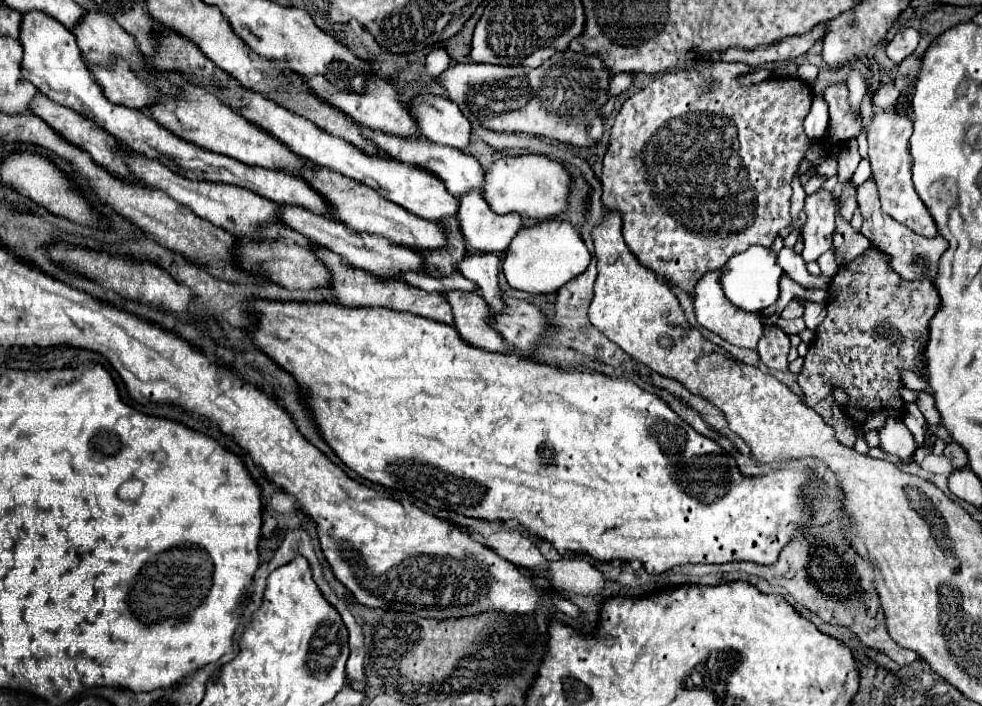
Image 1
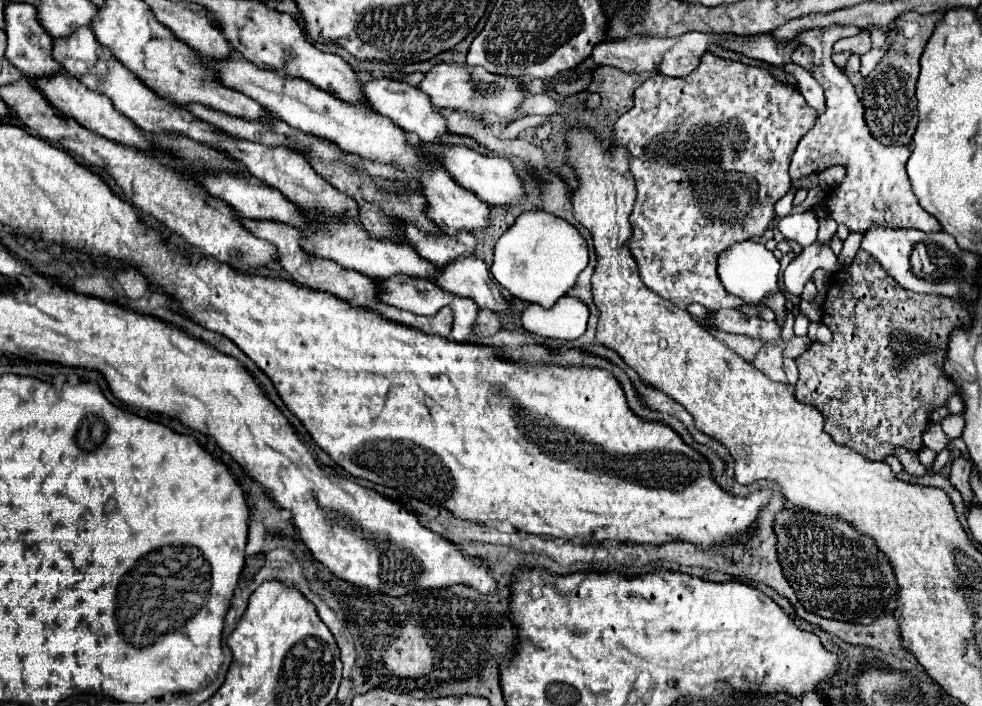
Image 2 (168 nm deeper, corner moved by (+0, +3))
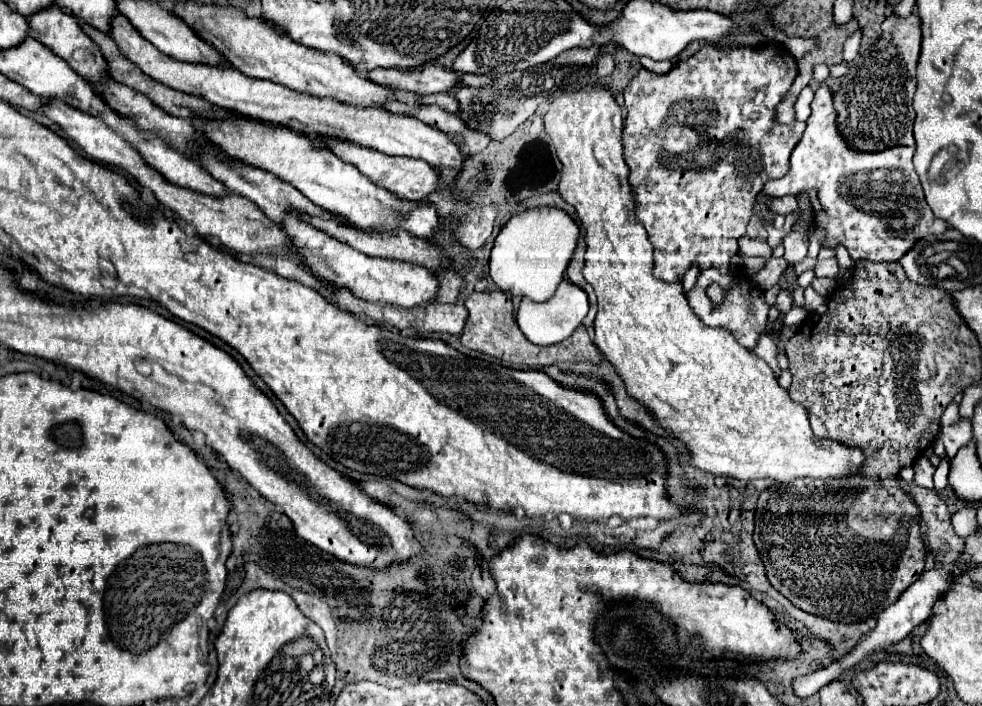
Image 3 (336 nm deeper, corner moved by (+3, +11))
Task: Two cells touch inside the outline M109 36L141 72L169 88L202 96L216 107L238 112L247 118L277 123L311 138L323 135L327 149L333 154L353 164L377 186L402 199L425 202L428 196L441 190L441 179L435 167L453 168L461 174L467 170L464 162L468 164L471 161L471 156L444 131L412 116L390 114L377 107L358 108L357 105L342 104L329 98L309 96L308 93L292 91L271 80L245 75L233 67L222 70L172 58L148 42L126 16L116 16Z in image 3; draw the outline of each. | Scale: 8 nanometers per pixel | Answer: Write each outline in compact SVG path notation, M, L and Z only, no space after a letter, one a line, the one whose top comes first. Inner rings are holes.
M116 16L112 21L109 36L114 39L124 56L132 60L145 75L177 91L202 96L216 107L238 112L247 118L277 123L311 138L317 135L330 135L362 147L373 148L384 154L425 160L432 167L456 169L458 174L467 170L464 162L468 164L471 161L471 156L467 155L463 148L458 147L444 131L437 130L434 126L412 116L390 114L377 107L358 108L357 105L342 104L329 98L309 96L308 93L292 91L271 80L245 75L233 67L222 70L172 58L148 42L126 16Z
M323 135L327 149L336 154L338 158L353 164L364 176L368 176L377 186L389 190L392 194L414 202L423 203L428 196L441 190L441 179L435 167L427 164L425 160L417 160L410 157L388 155L374 150L373 148L362 147L358 144L349 143L346 140L340 140L330 135Z

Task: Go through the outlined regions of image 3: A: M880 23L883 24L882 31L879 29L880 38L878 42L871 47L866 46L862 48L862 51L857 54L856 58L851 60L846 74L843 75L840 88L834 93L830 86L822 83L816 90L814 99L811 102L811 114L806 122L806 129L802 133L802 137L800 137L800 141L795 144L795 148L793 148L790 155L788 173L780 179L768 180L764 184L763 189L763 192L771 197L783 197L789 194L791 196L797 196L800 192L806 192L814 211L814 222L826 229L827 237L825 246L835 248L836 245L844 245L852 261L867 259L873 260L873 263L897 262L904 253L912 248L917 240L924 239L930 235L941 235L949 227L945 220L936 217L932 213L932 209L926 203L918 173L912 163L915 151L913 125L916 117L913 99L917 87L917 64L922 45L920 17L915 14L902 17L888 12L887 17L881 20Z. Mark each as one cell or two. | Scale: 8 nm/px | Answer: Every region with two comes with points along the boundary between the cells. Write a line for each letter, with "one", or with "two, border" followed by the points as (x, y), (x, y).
A: two, border (835, 93), (833, 106), (838, 129), (852, 147), (876, 151), (895, 145), (914, 146)

